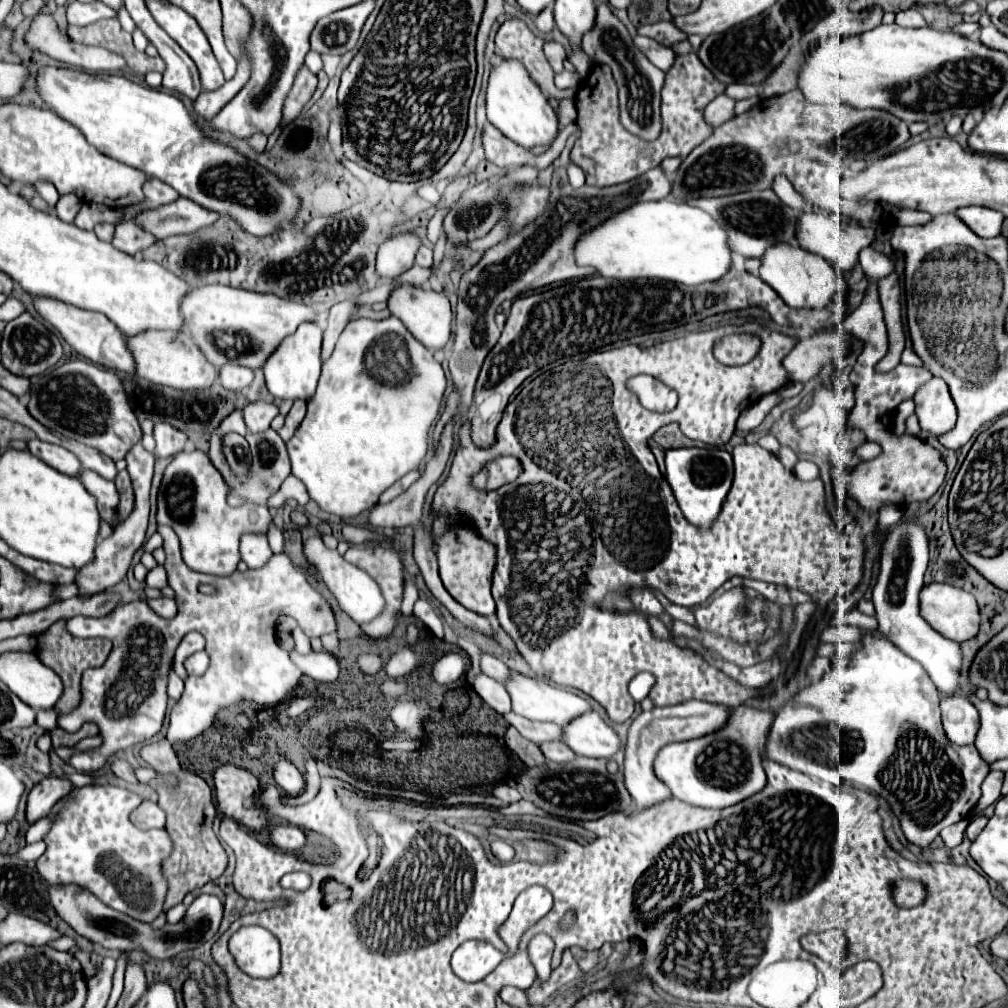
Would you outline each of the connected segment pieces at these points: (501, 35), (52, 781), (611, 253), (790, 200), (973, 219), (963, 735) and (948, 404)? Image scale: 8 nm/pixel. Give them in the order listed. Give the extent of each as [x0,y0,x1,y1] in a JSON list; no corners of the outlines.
[[495,18,577,102],[27,776,75,822],[575,198,733,286],[771,174,813,212],[955,206,1003,238],[941,696,979,744],[915,378,957,438]]

